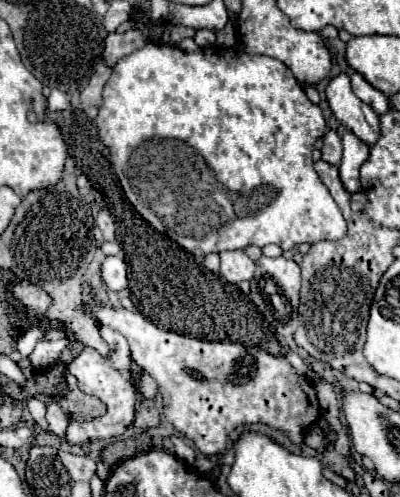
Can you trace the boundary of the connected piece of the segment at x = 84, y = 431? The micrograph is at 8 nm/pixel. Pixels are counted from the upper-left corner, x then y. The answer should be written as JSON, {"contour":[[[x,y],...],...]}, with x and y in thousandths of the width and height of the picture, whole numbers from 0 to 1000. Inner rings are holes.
{"contour":[[[250,656],[250,672],[260,688],[275,696],[280,716],[270,724],[225,724],[225,700],[210,700],[175,732],[170,744],[195,761],[195,781],[210,793],[225,793],[265,813],[265,829],[255,837],[205,845],[205,849],[170,849],[165,865],[165,889],[175,897],[215,897],[240,885],[265,885],[265,881],[295,881],[315,869],[315,861],[335,849],[335,821],[340,821],[340,769],[330,757],[330,724],[325,724],[325,704],[315,692],[315,680],[290,672],[285,664]]]}

